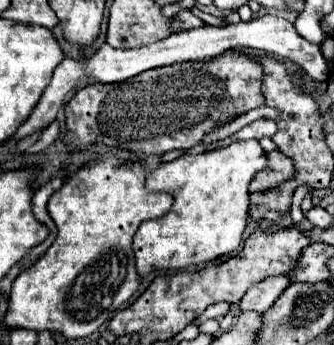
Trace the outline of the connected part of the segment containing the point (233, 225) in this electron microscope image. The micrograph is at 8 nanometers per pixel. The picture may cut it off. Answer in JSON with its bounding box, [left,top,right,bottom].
[133,139,267,275]

